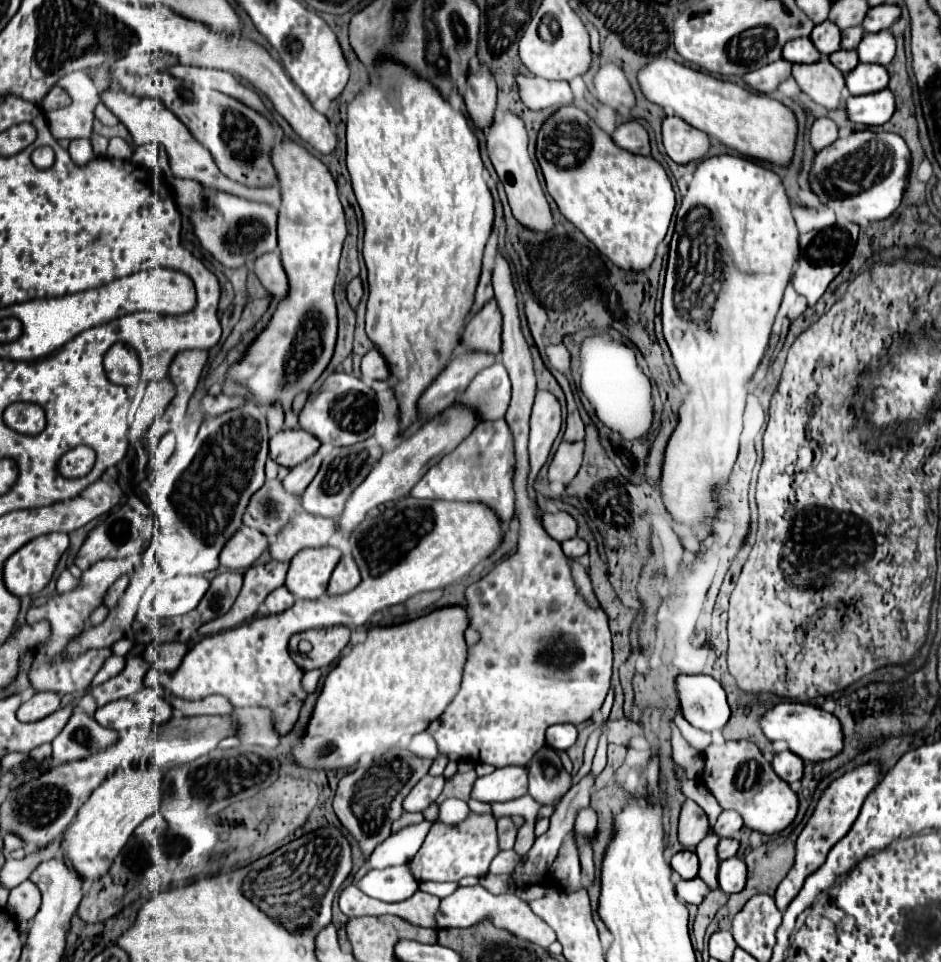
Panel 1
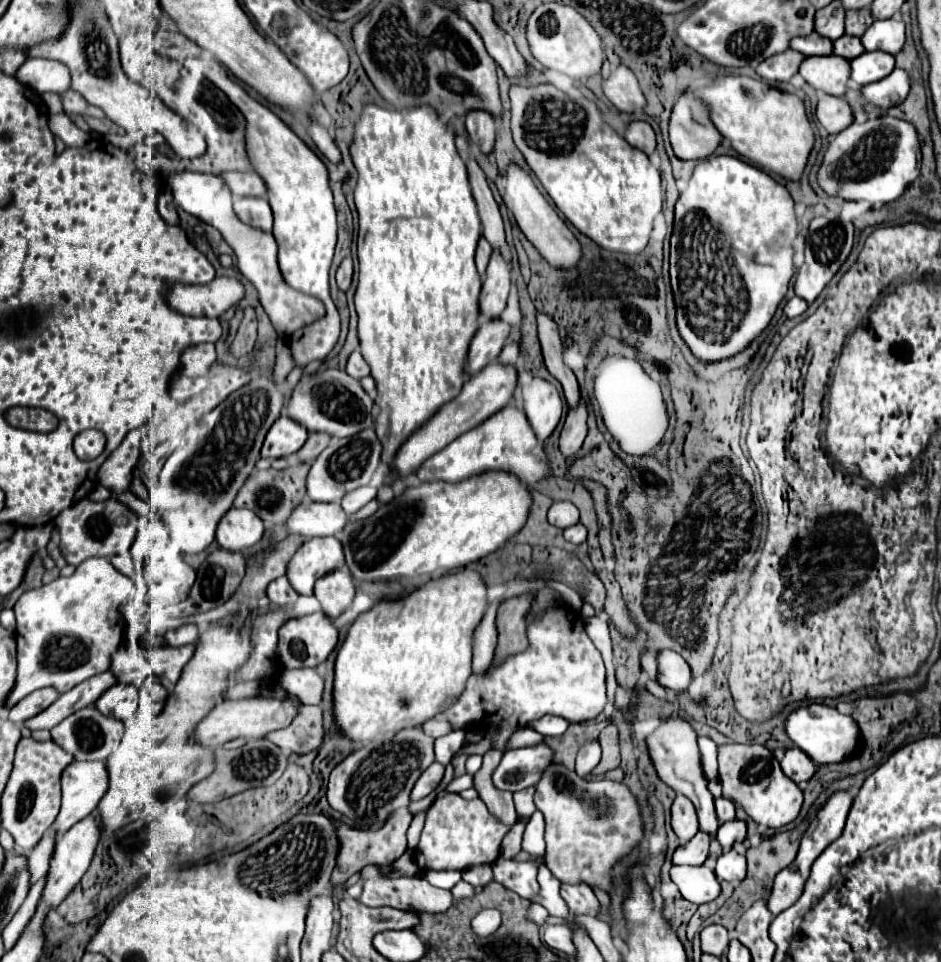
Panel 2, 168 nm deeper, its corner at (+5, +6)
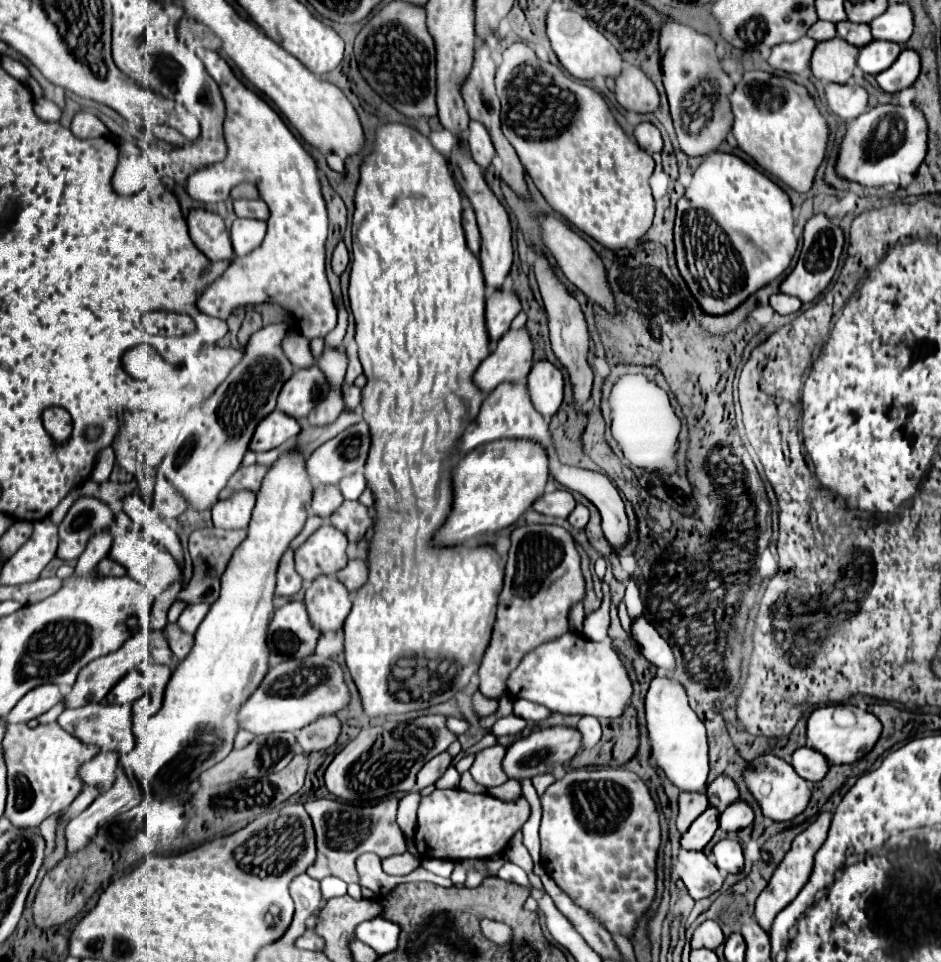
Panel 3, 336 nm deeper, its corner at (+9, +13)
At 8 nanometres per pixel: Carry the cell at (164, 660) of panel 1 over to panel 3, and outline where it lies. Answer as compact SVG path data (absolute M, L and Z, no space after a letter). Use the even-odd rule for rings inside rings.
M190 604L190 606L186 606L186 610L178 618L180 628L186 630L186 632L196 632L200 622L208 614L208 608L210 608L210 604Z

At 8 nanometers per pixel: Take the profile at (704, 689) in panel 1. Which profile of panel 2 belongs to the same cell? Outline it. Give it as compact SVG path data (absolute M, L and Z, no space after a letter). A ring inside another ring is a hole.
M662 651L658 667L658 683L676 693L686 693L690 681L692 681L692 671L688 663L674 651Z

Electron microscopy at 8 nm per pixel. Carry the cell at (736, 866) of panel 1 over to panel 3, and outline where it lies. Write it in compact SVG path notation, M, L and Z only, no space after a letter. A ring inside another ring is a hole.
M720 840L714 850L714 860L716 866L722 874L736 874L744 868L744 856L742 856L742 846L736 840Z

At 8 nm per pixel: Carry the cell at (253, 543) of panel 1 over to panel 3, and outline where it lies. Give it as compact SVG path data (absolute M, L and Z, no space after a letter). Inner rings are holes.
M236 492L236 496L230 496L226 500L218 500L212 506L214 526L224 528L224 530L248 528L254 502L256 502L254 492Z

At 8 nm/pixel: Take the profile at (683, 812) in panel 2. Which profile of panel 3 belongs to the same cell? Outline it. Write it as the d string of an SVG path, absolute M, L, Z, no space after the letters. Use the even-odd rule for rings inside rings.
M682 792L680 794L680 800L678 800L678 806L680 806L680 812L678 812L678 818L676 818L676 824L678 824L678 830L680 834L684 834L690 824L710 806L708 804L708 796L704 792Z

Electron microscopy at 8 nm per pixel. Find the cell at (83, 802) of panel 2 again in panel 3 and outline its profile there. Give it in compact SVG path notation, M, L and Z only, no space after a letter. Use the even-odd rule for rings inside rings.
M100 752L96 758L92 758L80 768L80 776L86 786L100 786L102 790L106 790L114 784L116 766L118 752Z

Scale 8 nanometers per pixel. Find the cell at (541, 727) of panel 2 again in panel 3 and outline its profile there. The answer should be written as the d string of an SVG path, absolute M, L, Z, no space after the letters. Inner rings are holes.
M514 700L514 714L528 722L542 722L550 716L550 710L540 704L532 704L530 700Z

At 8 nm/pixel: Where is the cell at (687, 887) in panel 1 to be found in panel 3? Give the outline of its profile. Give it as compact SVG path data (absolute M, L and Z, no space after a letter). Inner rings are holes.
M680 850L678 864L680 864L680 880L686 884L694 900L706 898L722 888L724 882L722 874L702 852Z

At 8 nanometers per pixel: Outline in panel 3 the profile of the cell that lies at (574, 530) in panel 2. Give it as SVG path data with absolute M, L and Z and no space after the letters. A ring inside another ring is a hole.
M576 504L576 508L572 510L572 514L568 516L568 522L574 526L574 528L584 528L588 524L588 518L590 518L590 512L584 504Z

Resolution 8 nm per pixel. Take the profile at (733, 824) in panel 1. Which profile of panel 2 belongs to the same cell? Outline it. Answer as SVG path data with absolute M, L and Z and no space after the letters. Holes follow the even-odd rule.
M720 797L716 799L716 815L718 815L718 823L726 823L726 821L732 821L734 819L734 803Z

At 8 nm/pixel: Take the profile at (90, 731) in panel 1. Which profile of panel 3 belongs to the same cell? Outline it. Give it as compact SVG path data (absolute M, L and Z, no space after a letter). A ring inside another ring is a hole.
M92 702L86 704L82 708L74 708L74 710L66 710L60 718L58 718L60 726L64 730L68 730L72 736L80 738L86 744L96 744L102 750L118 750L120 754L130 752L136 744L134 732L132 732L132 716L130 716L130 708L124 706L116 706L116 704L100 704L100 702Z

